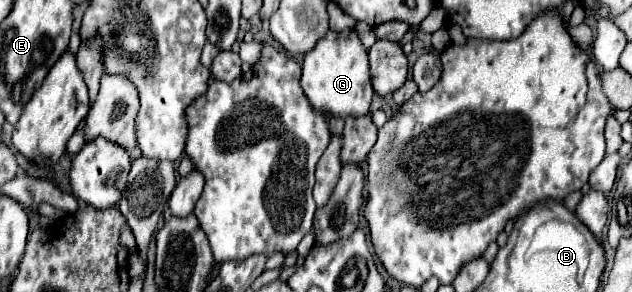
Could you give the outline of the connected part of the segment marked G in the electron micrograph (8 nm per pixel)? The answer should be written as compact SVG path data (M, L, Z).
M354 30L328 32L314 50L304 56L302 64L302 90L312 108L330 116L364 116L370 110L374 88L368 72L368 52Z

